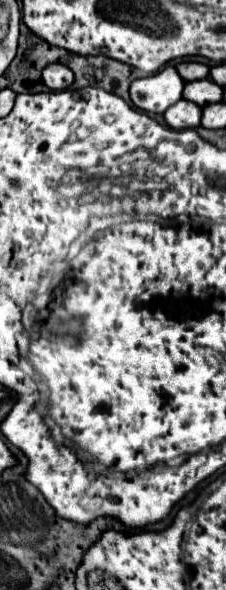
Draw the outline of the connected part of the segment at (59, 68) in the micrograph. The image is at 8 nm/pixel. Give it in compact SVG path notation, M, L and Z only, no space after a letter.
M50 64L44 70L42 80L50 90L66 90L74 82L74 74L64 64Z

